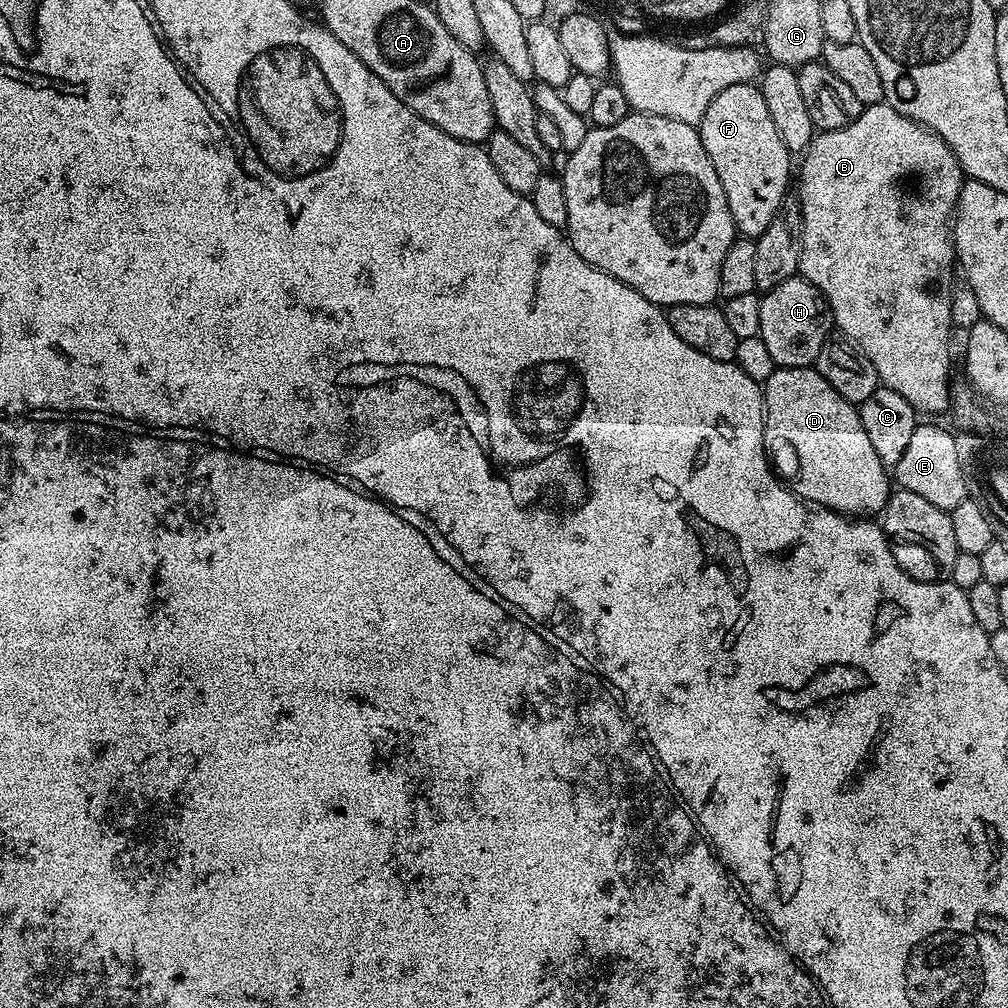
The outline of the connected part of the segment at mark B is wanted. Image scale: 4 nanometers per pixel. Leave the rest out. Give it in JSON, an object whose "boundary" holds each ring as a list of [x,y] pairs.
{"boundary":[[[881,102],[867,105],[861,111],[860,117],[842,130],[817,131],[808,143],[802,159],[804,161],[800,164],[798,199],[804,228],[800,231],[802,254],[799,275],[810,281],[824,295],[824,303],[828,305],[831,319],[835,327],[836,324],[840,327],[839,335],[855,344],[866,358],[870,358],[883,387],[902,394],[902,398],[906,398],[906,402],[910,402],[910,406],[916,409],[917,413],[947,413],[951,402],[950,375],[948,376],[948,331],[953,331],[954,328],[950,318],[950,294],[954,283],[954,275],[952,276],[954,249],[950,221],[956,211],[958,194],[966,179],[964,172],[960,169],[958,158],[954,158],[950,146],[946,146],[946,142],[942,142],[942,138],[935,136],[930,129],[898,114],[898,110],[894,110],[887,102]]]}

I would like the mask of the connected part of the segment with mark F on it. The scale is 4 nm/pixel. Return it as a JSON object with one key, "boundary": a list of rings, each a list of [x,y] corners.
{"boundary":[[[755,83],[727,86],[710,106],[706,106],[698,131],[718,174],[718,182],[722,182],[737,233],[744,238],[760,236],[789,193],[790,153],[782,138],[778,138],[778,130],[774,130],[774,121],[770,118],[770,110],[766,110],[759,87]]]}

